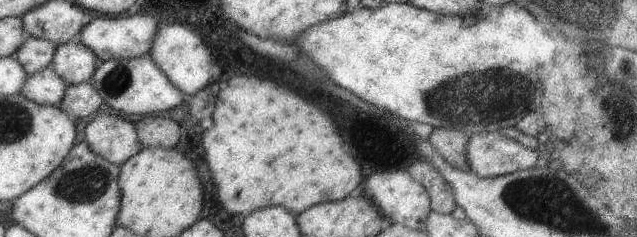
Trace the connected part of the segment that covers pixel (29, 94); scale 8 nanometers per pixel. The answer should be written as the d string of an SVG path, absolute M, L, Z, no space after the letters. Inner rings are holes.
M43 68L37 74L27 76L21 86L21 94L41 106L57 106L65 96L67 84L53 72L53 68Z

